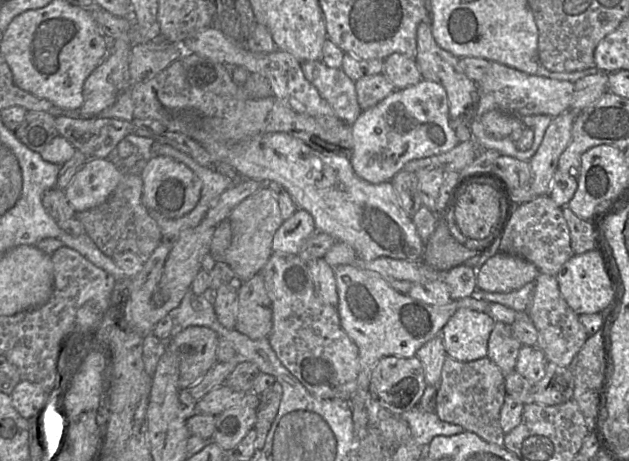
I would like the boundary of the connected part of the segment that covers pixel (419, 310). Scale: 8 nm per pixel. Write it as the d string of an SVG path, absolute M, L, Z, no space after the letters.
M354 264L335 267L339 298L338 313L343 330L356 344L359 352L359 371L356 392L350 398L354 435L358 442L368 433L367 390L374 366L381 358L395 356L410 358L428 341L440 334L450 317L460 308L484 312L490 305L473 297L452 300L446 305L430 305L393 289L378 273Z

